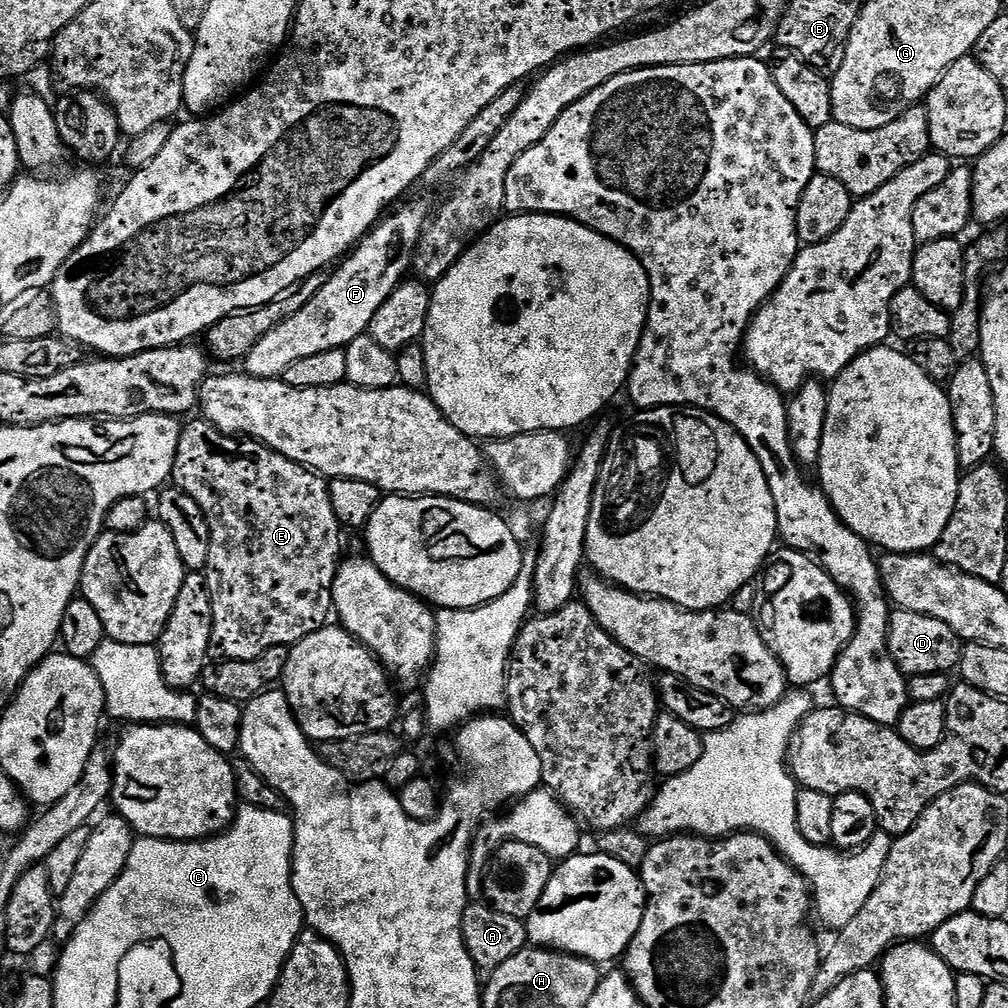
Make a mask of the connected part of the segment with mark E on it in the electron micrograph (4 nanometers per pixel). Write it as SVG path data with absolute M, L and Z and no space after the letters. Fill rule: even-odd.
M203 418L185 423L180 430L178 442L178 454L174 458L171 483L181 488L202 510L206 522L210 526L210 558L206 575L208 577L208 589L212 595L212 633L210 634L209 657L217 660L253 660L258 658L266 650L274 646L291 646L302 638L314 634L318 629L329 623L328 615L333 615L332 587L336 570L342 563L340 556L340 535L342 529L338 518L334 514L334 506L330 506L330 494L328 493L328 480L319 472L310 468L304 468L298 462L278 454L273 448L267 448L258 440L251 438L237 438L228 435L227 432L219 432L213 424L209 424Z

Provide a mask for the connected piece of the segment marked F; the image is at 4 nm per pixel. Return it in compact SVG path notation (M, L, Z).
M408 204L399 208L385 215L339 261L335 269L337 272L329 275L326 286L322 286L322 290L318 290L318 294L314 294L314 298L310 298L310 302L294 314L294 318L286 318L286 322L274 326L274 330L270 330L270 334L266 334L266 338L250 350L246 358L247 375L263 380L283 377L287 368L294 366L294 362L301 358L322 354L322 350L345 349L354 339L367 333L374 314L378 314L378 306L382 306L382 302L386 302L386 298L390 298L393 290L409 275L416 244L430 216L430 208L428 212L424 204Z

